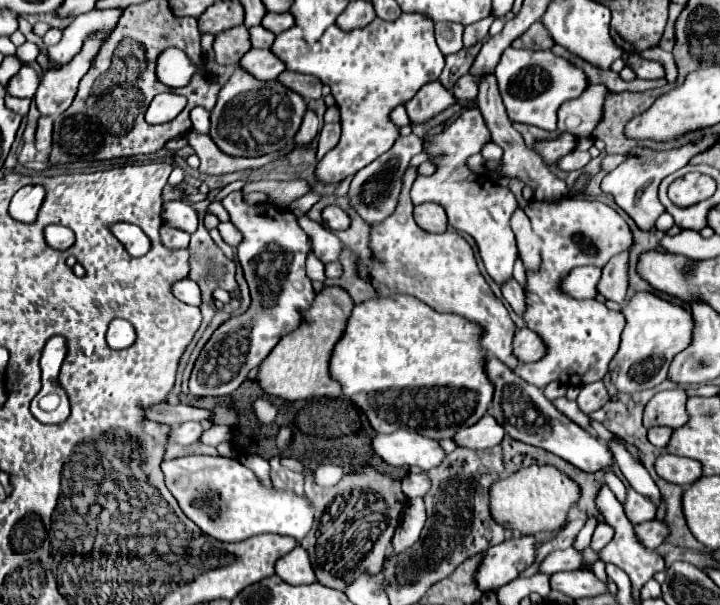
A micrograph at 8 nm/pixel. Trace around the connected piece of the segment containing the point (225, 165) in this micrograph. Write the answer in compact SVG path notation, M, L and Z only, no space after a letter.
M188 132L188 142L194 148L196 156L200 158L200 172L202 174L228 174L228 172L238 172L244 168L258 168L266 162L272 160L272 156L260 156L260 158L232 158L226 156L222 152L218 152L218 146L214 146L214 142L210 140L210 136L206 134L196 134L196 132Z

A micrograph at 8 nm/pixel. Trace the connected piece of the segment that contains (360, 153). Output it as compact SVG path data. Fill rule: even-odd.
M402 14L396 22L384 22L376 18L366 28L354 30L350 34L342 32L338 26L330 26L314 44L306 44L300 38L298 28L290 28L276 36L270 50L284 62L286 70L316 76L332 88L332 96L340 108L342 136L340 142L316 166L316 180L324 184L334 184L344 180L346 176L354 176L360 168L368 166L380 154L390 150L400 136L400 128L390 120L390 112L398 104L408 102L426 82L438 80L444 68L444 54L434 40L434 24L422 14Z

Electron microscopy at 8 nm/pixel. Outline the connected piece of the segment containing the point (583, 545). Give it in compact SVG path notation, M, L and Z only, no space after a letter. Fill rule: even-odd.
M590 518L590 520L584 524L584 528L580 530L580 534L578 534L576 540L574 540L574 550L584 552L584 550L590 546L592 532L594 532L596 524L598 524L598 522L596 522L594 518Z

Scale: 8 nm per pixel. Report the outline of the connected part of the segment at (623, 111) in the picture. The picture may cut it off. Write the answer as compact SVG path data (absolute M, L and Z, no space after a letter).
M646 90L646 92L608 92L604 100L602 120L598 122L596 130L592 132L592 138L600 138L606 144L608 154L626 154L630 148L634 148L634 140L624 134L624 126L638 114L646 112L648 104L652 104L652 98L660 94L658 90Z

